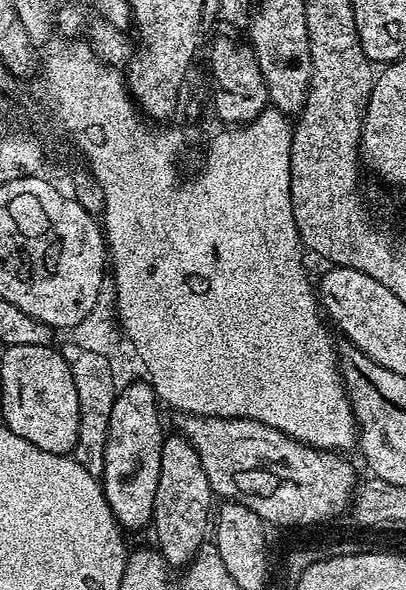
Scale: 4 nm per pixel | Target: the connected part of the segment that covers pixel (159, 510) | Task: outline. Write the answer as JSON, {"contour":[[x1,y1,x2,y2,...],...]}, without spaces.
{"contour":[[169,434,162,445,162,469,158,469,158,493,154,493,151,522,151,526,156,527,155,546,169,568,187,567,209,538,210,516,214,511,212,501,214,494,198,453,181,434]]}

